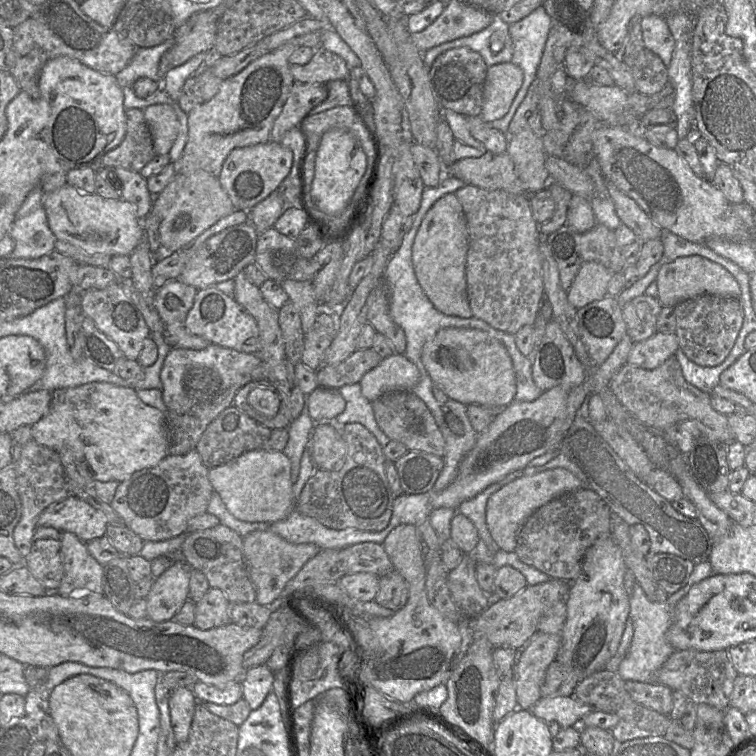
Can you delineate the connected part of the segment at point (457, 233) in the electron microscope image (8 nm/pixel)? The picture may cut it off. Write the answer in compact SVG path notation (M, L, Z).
M455 193L438 199L426 213L412 246L412 264L424 293L443 314L473 317L467 296L466 258L468 229L463 208Z

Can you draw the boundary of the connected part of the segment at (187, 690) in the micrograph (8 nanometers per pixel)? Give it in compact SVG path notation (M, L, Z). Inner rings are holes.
M180 687L171 691L169 698L171 725L177 744L188 740L194 711L198 700L191 687Z

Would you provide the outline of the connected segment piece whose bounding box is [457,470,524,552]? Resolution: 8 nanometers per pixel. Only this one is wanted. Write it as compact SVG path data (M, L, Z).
M522 470L513 471L498 482L488 486L473 498L463 501L457 508L458 512L471 520L477 530L479 538L484 541L485 544L489 546L494 552L496 552L498 548L496 547L486 524L487 500L490 495L499 490L501 487L523 475L524 473Z

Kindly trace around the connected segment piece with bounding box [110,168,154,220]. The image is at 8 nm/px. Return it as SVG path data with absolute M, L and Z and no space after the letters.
M123 168L110 171L110 177L112 181L119 183L121 198L133 205L137 218L144 219L150 213L154 201L154 196L147 188L147 180L140 173Z

